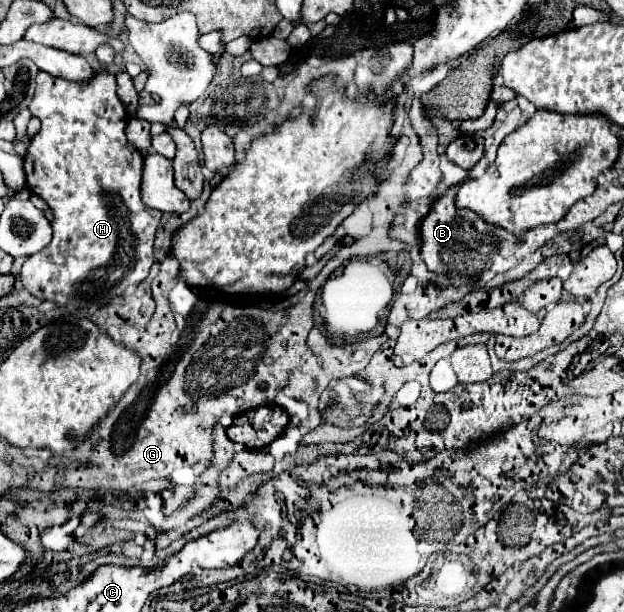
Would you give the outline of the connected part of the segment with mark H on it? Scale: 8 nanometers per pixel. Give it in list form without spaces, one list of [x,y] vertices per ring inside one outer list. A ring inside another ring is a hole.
[[[40,71],[30,111],[42,121],[42,129],[32,139],[28,155],[24,157],[26,185],[52,209],[54,239],[46,249],[24,261],[20,281],[34,297],[44,297],[56,303],[56,307],[68,303],[78,309],[108,305],[116,295],[122,295],[126,287],[146,279],[154,263],[152,245],[162,217],[160,211],[148,209],[140,199],[144,159],[126,139],[128,113],[116,95],[116,77],[112,73],[98,73],[92,81],[74,83]]]

